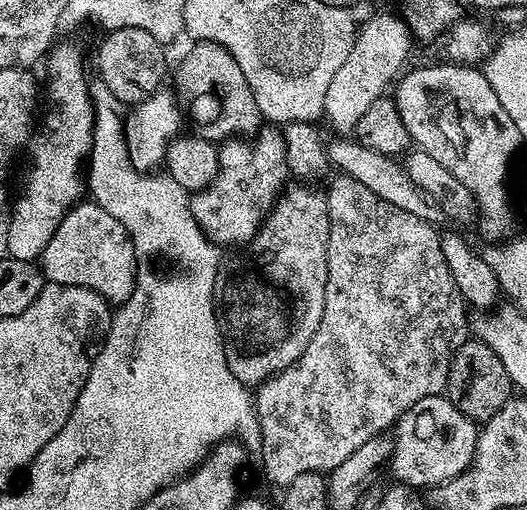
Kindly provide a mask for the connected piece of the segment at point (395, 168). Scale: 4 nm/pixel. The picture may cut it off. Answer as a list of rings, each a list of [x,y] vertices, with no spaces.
[[[339,134],[332,135],[332,137],[326,141],[328,158],[335,168],[339,167],[338,171],[342,175],[361,182],[361,186],[373,190],[373,194],[377,194],[377,198],[385,198],[385,202],[389,202],[393,206],[401,206],[401,210],[405,210],[417,218],[427,220],[434,225],[440,223],[440,205],[432,202],[428,195],[414,184],[404,165],[396,157],[386,156],[377,150],[369,150],[369,146],[359,143],[354,138],[344,138]]]

